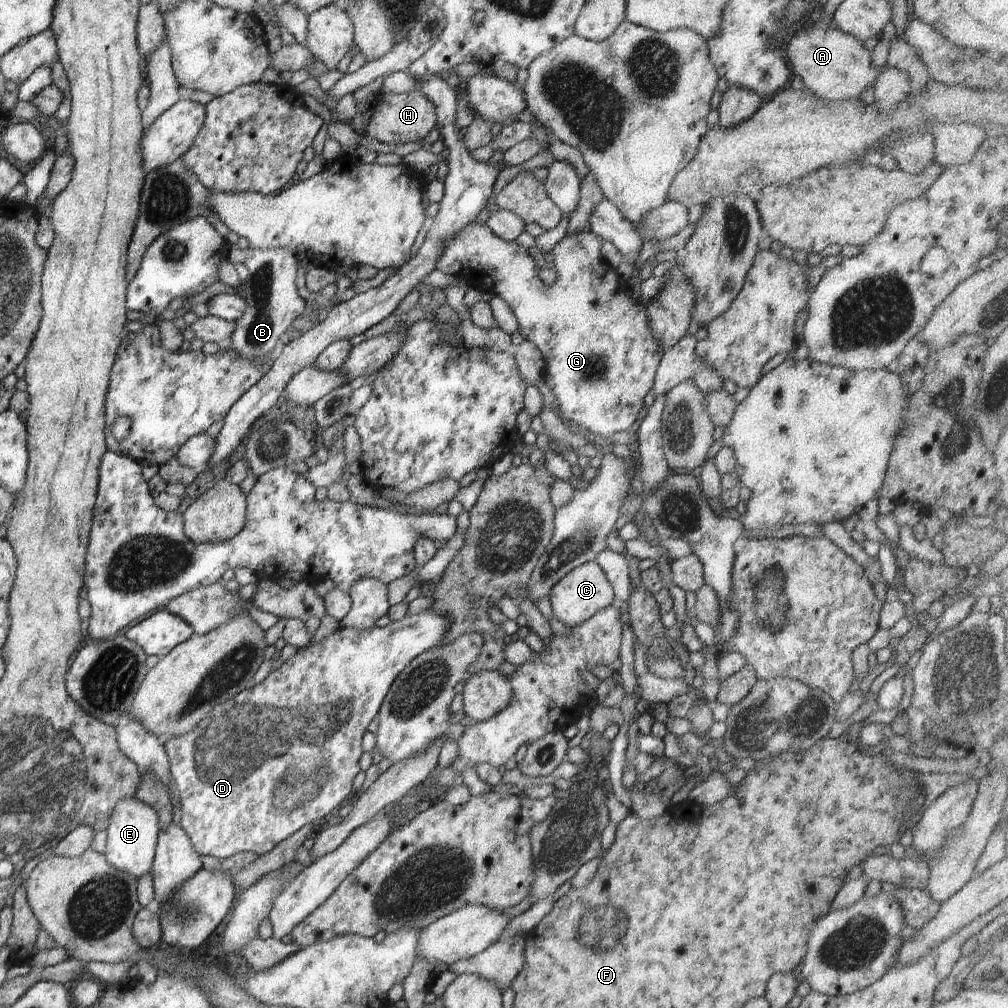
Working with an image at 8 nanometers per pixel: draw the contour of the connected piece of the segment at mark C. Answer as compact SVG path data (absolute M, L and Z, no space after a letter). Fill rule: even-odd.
M595 561L582 564L582 566L578 566L575 570L572 570L570 574L566 574L550 590L548 600L550 600L550 604L552 605L554 617L571 629L576 628L578 624L586 622L586 620L590 620L596 612L617 604L612 586L608 582L608 578L606 578L606 574L604 574L602 568Z

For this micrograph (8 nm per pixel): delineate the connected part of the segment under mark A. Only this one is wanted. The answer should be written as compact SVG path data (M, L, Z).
M826 8L822 12L820 20L814 23L813 27L806 26L804 30L796 32L787 43L788 45L784 47L784 50L791 72L802 78L802 82L806 85L805 89L809 89L819 98L828 101L860 100L862 92L876 86L878 74L882 72L882 68L872 66L872 52L864 46L864 41L856 40L854 36L839 30L833 23L833 13Z

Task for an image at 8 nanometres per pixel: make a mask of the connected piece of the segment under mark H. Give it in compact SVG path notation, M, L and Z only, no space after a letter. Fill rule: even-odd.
M420 91L398 94L380 94L372 104L372 116L368 120L366 133L384 144L418 142L425 139L437 125L437 113L434 104Z

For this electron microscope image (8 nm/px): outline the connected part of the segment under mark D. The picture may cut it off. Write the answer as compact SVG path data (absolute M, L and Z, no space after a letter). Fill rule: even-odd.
M429 609L419 614L408 614L402 620L390 622L385 627L376 626L368 630L340 628L332 636L328 636L326 640L320 640L316 644L307 645L304 649L298 649L298 652L290 660L284 662L279 670L271 671L270 675L260 684L256 684L254 688L246 688L234 696L234 699L219 704L210 712L210 716L202 720L192 732L178 736L178 738L170 738L163 748L168 754L171 776L180 794L180 804L183 810L183 814L180 816L180 826L186 832L186 836L190 838L194 851L200 856L214 856L219 860L229 858L239 852L248 851L261 856L271 852L276 844L288 839L305 825L312 824L314 820L320 820L328 814L335 813L354 794L353 781L361 772L359 760L363 754L361 748L363 735L367 732L366 728L378 715L380 706L382 706L394 680L415 657L432 648L441 647L442 642L446 640L446 632L450 630L450 626L452 626L450 618L445 613L432 612ZM268 710L274 710L274 714L266 716Z

